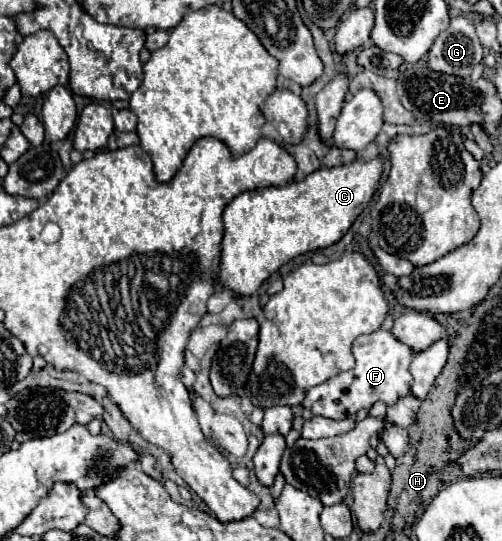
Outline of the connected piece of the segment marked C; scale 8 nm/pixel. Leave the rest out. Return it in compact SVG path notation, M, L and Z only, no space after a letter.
M356 159L342 167L322 167L310 173L304 181L292 181L284 187L244 191L234 197L222 215L224 237L218 285L230 289L236 297L250 297L290 259L336 243L370 203L380 175L380 159L368 163Z

